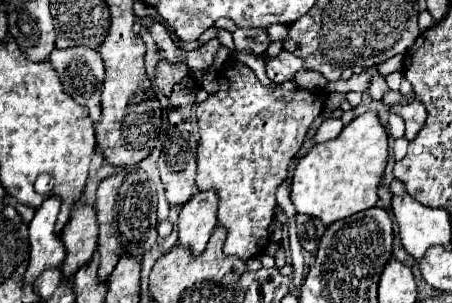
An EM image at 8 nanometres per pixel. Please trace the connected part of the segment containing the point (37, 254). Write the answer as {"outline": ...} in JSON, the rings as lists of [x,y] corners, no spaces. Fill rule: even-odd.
{"outline":[[[50,196],[36,210],[28,224],[30,234],[30,262],[24,274],[24,284],[32,284],[44,270],[60,268],[64,262],[64,248],[60,236],[54,232],[56,216],[60,212],[60,198]]]}

